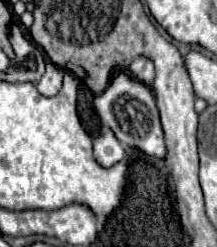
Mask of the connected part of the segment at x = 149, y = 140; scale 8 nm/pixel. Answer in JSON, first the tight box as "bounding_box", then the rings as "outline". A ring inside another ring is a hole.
{"bounding_box":[93,69,167,159],"outline":[[[117,69],[111,77],[109,87],[103,93],[99,93],[93,103],[95,103],[95,111],[101,119],[101,123],[107,125],[115,133],[115,137],[121,141],[121,145],[139,149],[145,155],[151,155],[157,159],[165,159],[167,147],[165,147],[159,111],[157,111],[151,87],[141,85],[141,81],[133,81],[133,77],[129,77],[127,69]]]}

